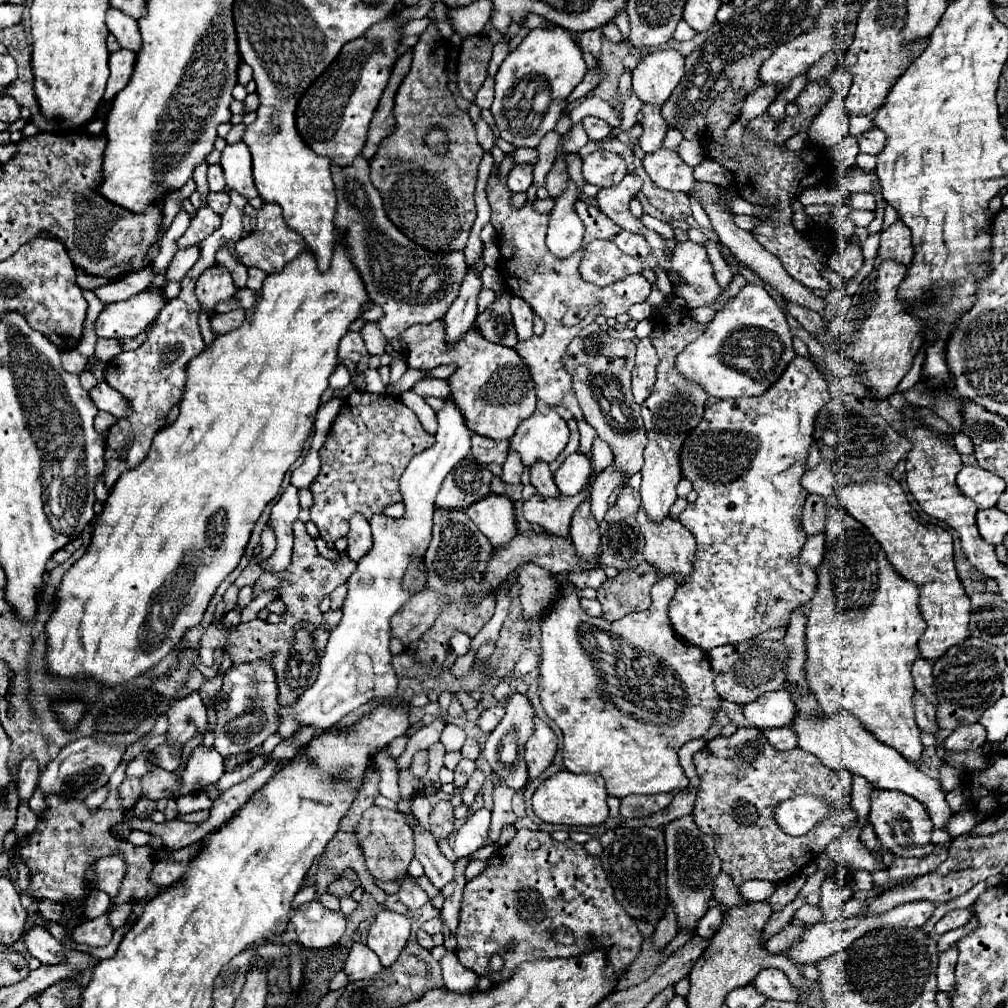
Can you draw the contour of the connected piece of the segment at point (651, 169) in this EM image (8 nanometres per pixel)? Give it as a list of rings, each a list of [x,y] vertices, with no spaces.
[[[662,147],[656,153],[644,155],[642,163],[646,173],[658,187],[688,192],[694,185],[692,167],[688,167],[672,149]]]

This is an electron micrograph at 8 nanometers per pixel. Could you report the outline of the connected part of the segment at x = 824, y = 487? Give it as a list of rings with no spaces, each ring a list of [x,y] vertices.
[[[820,461],[816,467],[812,467],[810,471],[804,473],[802,477],[802,487],[806,487],[806,491],[810,493],[816,493],[816,495],[822,495],[822,497],[832,497],[834,495],[834,473],[830,471],[830,467]]]

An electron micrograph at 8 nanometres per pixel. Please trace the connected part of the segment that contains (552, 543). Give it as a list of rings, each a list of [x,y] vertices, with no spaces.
[[[526,531],[526,533],[518,533],[508,545],[492,551],[492,557],[488,559],[488,569],[484,573],[484,585],[488,585],[488,593],[494,593],[494,589],[508,577],[508,573],[512,573],[520,563],[526,561],[536,561],[536,565],[546,567],[552,573],[570,573],[570,571],[582,571],[594,567],[594,565],[584,565],[584,561],[576,557],[576,549],[572,549],[570,539],[548,535],[548,533]]]

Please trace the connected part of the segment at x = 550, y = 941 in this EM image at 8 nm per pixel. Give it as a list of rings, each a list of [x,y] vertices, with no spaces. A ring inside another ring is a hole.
[[[520,829],[506,847],[498,847],[486,871],[466,883],[456,935],[460,963],[488,975],[492,983],[508,979],[524,961],[576,957],[600,947],[608,949],[608,973],[624,973],[642,945],[636,921],[616,901],[600,859],[588,855],[580,843],[558,843],[546,831],[530,829]],[[530,841],[538,841],[538,849],[528,849]],[[562,925],[572,929],[576,945],[560,947],[554,941],[554,929]],[[510,941],[516,941],[516,947],[506,951]],[[492,955],[504,959],[502,971],[490,969]]]

